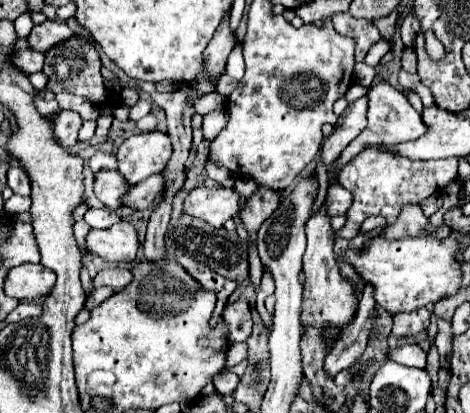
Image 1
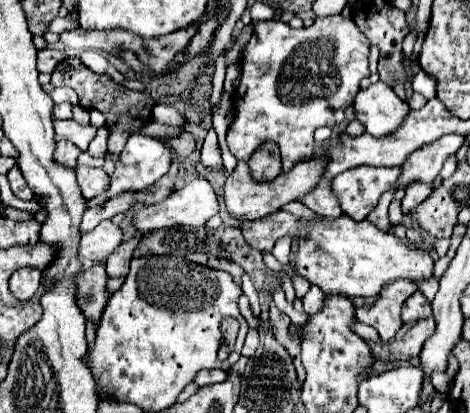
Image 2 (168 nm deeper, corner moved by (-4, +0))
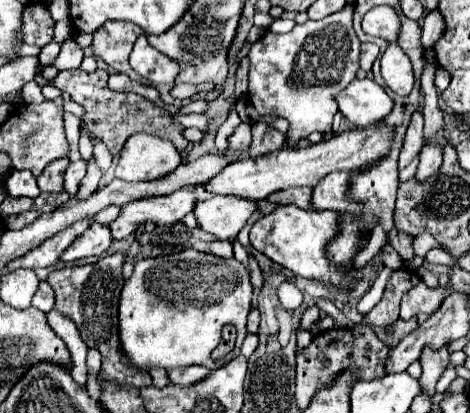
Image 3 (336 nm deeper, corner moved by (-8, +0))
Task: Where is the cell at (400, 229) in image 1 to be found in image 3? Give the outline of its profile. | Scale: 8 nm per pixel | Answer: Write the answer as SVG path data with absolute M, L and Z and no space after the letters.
M428 142L420 152L420 164L418 164L416 178L426 180L428 176L432 176L440 168L440 164L442 164L442 144Z

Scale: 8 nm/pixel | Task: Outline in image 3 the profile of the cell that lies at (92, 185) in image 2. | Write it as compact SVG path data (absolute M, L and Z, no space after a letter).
M82 160L72 162L72 164L66 168L66 172L64 172L64 190L66 190L70 196L74 196L74 194L78 192L78 184L80 184L80 180L84 178L84 172L86 172L86 164L84 164Z

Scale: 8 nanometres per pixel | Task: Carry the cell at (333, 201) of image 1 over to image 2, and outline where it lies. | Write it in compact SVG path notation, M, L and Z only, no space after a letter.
M324 178L316 190L312 190L308 196L304 196L304 200L300 200L302 204L306 204L310 210L314 210L316 214L320 216L326 216L326 218L336 218L336 216L342 216L342 210L340 210L340 202L336 198L336 194L332 192L332 180L330 178Z

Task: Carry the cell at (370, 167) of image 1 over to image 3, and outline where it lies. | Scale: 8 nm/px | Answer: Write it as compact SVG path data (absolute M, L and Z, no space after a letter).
M330 172L312 188L312 208L314 210L334 210L334 212L360 212L360 204L350 202L344 192L348 186L348 172Z

